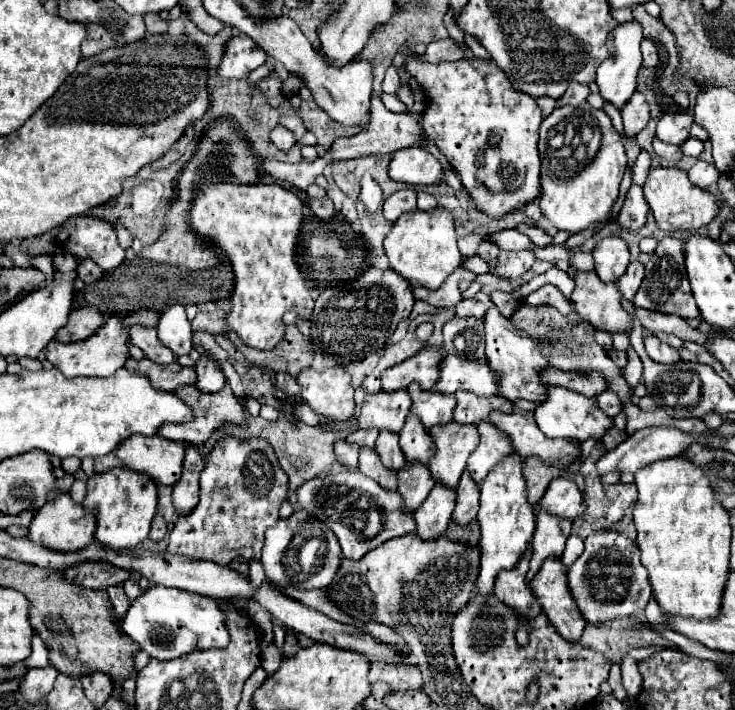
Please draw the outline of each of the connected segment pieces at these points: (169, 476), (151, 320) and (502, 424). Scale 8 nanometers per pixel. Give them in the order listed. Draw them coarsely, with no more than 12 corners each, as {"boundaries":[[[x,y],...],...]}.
{"boundaries":[[[133,434],[115,456],[157,484],[181,476],[185,444]],[[159,312],[113,314],[89,338],[51,340],[45,356],[67,378],[113,376],[129,358],[135,324]],[[491,412],[515,454],[567,468],[581,454],[573,442],[547,438],[519,414]]]}

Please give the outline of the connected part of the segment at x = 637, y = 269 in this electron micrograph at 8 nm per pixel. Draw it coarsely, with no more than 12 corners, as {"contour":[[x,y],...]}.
{"contour":[[631,262],[617,280],[621,294],[631,300],[643,282],[645,266]]}

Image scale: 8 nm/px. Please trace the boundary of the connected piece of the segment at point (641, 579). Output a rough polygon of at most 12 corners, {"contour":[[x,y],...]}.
{"contour":[[609,530],[569,566],[589,626],[641,612],[651,598],[637,544]]}

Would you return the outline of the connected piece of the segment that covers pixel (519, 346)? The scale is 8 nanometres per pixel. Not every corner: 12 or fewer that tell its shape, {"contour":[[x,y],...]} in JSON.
{"contour":[[493,304],[483,318],[497,396],[541,402],[537,342]]}

